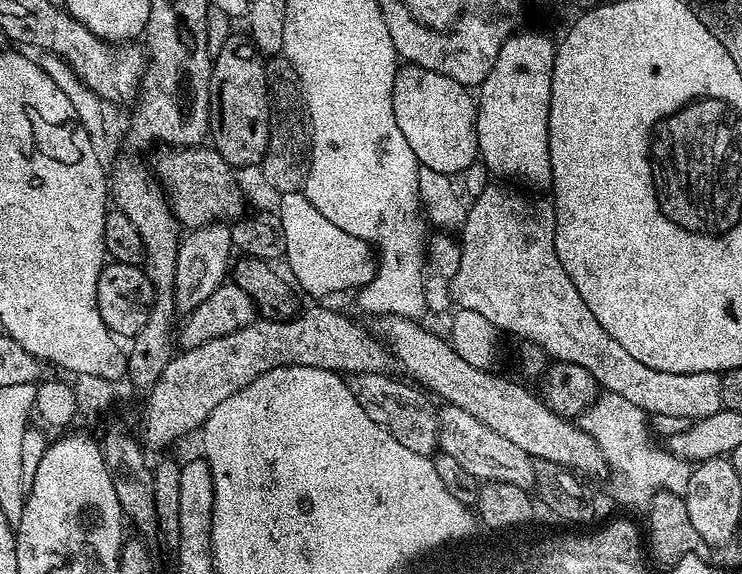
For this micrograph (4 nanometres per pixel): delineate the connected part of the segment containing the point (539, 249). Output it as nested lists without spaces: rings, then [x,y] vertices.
[[[489,183],[482,194],[471,201],[467,218],[461,225],[460,264],[451,284],[451,301],[459,309],[478,310],[478,314],[482,314],[482,318],[490,318],[501,333],[513,332],[521,336],[521,341],[537,344],[553,361],[565,360],[586,366],[603,391],[622,394],[622,398],[634,402],[634,406],[641,408],[648,416],[668,414],[693,421],[719,412],[724,407],[721,373],[666,374],[662,370],[642,366],[642,362],[626,354],[626,350],[622,350],[622,346],[618,346],[618,342],[602,330],[598,318],[590,314],[582,294],[578,294],[558,258],[555,207],[547,199],[531,200],[520,192],[511,192],[496,184],[499,183]]]

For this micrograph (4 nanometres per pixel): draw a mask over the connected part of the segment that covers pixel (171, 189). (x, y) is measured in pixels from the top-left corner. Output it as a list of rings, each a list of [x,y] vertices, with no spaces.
[[[200,144],[188,148],[164,146],[156,156],[155,179],[164,189],[179,225],[186,226],[188,230],[213,222],[230,222],[239,219],[245,211],[244,198],[234,178],[233,167],[212,146],[204,147]]]

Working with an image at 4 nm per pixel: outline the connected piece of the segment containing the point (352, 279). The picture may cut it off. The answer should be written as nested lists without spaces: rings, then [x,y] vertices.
[[[303,191],[279,195],[276,214],[283,230],[285,261],[296,278],[299,289],[312,296],[326,296],[342,290],[359,290],[377,277],[379,259],[364,239],[346,234],[328,218],[318,213]]]

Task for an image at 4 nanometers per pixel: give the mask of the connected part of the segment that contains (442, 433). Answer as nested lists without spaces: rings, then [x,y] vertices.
[[[444,404],[439,409],[439,451],[450,454],[466,474],[481,482],[495,482],[498,484],[513,484],[528,490],[535,482],[534,461],[527,456],[510,438],[502,438],[502,434],[494,434],[490,426],[478,422],[474,414],[466,414],[453,404]]]

